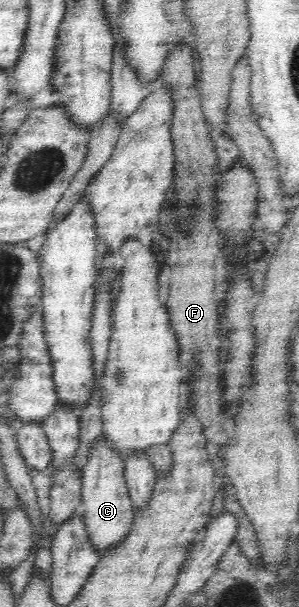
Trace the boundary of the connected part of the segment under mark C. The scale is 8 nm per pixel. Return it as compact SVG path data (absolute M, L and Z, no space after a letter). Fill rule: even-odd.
M103 434L98 436L94 448L88 455L88 464L84 466L80 478L81 511L92 546L102 559L112 546L124 542L124 538L132 532L135 510L127 492L124 460L111 448Z

